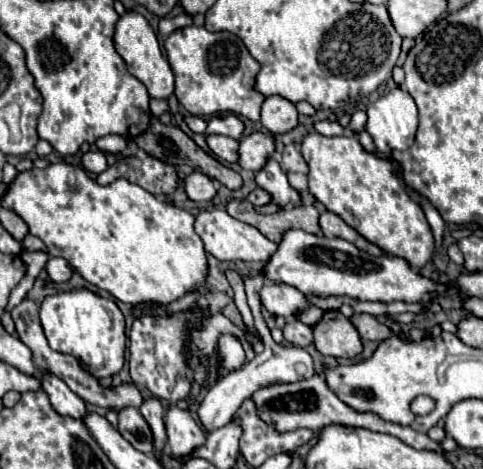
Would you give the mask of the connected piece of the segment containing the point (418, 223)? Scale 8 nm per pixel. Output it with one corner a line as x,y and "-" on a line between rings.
316,131
302,141
302,155
310,167
310,193
332,213
342,217
346,225
356,229
364,239
378,245
394,257
402,257
412,269
422,269
434,255
434,237
426,215
414,201
400,179
394,165
364,151
354,135
324,137

